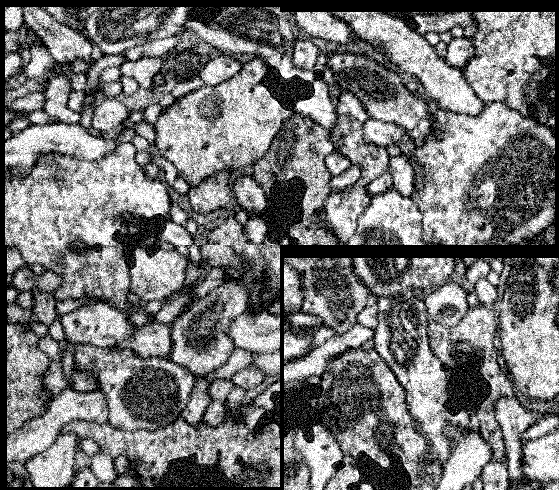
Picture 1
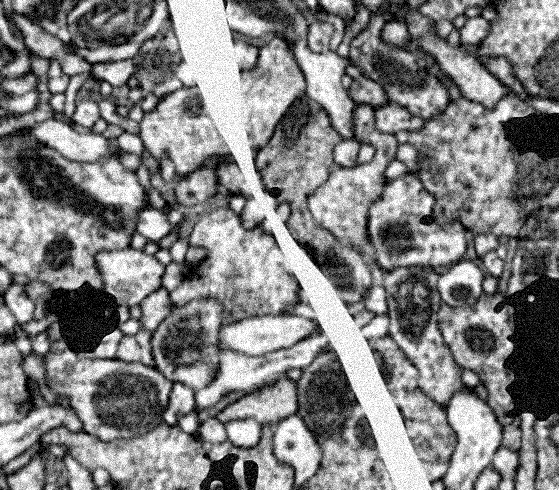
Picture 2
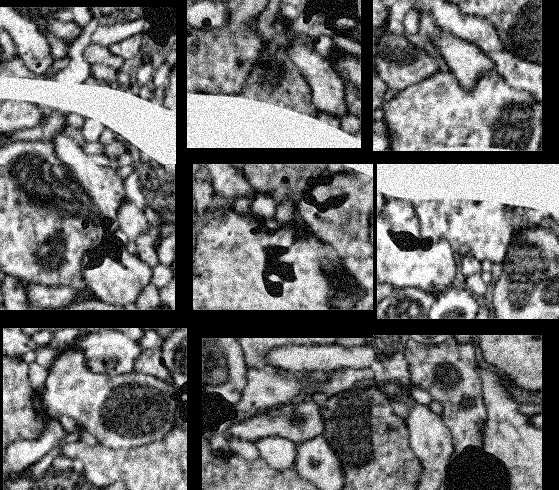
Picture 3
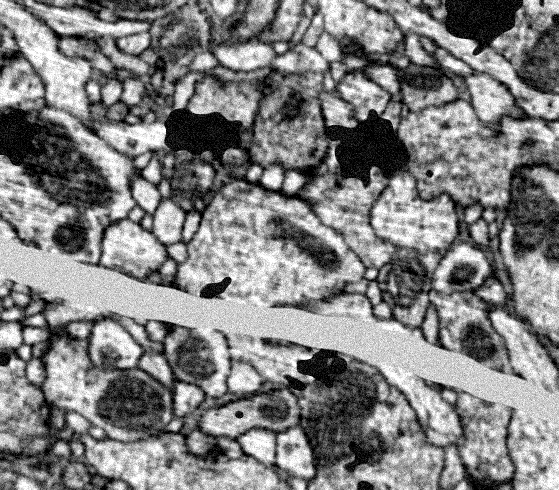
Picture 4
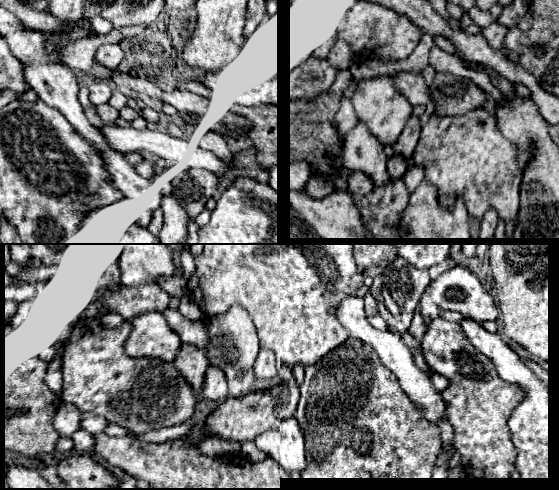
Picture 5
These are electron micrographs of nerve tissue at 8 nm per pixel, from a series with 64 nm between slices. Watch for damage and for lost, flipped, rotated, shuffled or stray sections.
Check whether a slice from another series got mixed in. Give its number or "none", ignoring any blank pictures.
none

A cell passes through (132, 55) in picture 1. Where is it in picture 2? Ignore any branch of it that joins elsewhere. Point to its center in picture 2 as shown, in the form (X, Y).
(111, 53)

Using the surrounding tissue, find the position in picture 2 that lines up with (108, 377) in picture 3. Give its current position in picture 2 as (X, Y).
(97, 363)

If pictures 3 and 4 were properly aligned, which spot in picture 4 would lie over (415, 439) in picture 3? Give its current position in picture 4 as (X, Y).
(432, 434)

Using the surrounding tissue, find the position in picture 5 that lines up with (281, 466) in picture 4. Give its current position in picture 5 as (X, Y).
(280, 456)

